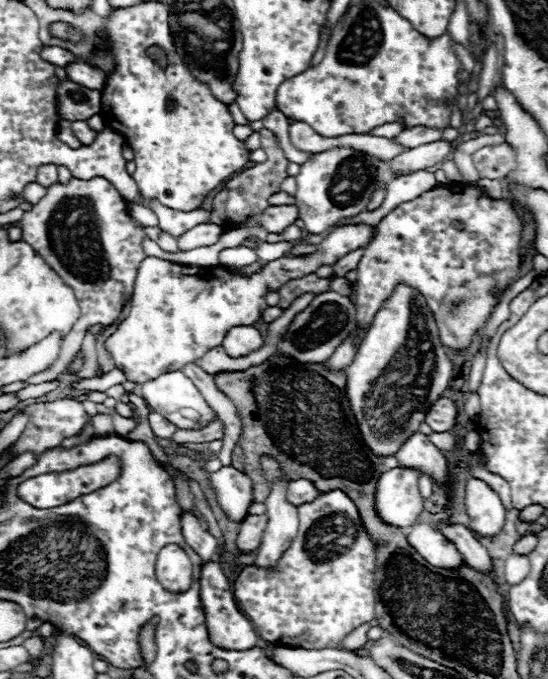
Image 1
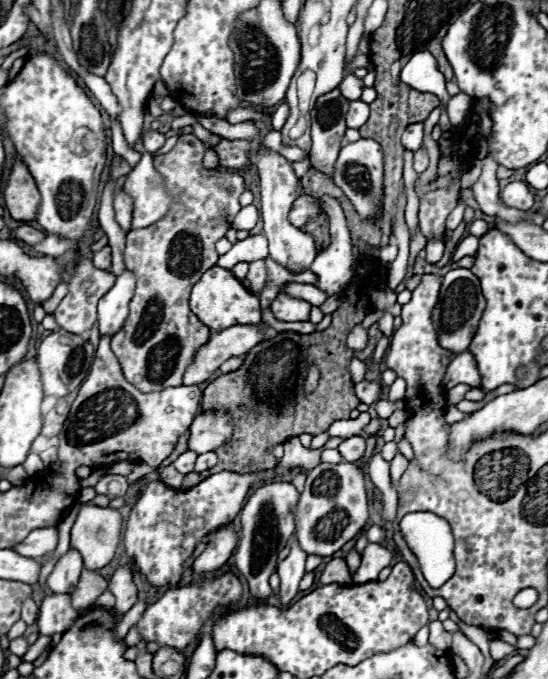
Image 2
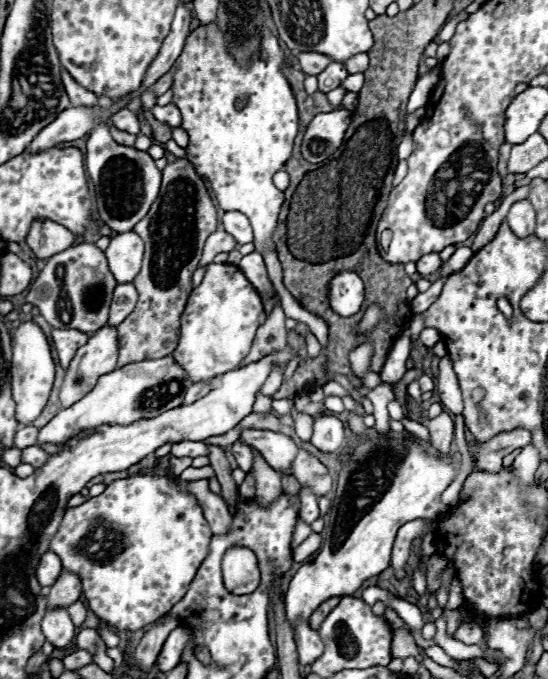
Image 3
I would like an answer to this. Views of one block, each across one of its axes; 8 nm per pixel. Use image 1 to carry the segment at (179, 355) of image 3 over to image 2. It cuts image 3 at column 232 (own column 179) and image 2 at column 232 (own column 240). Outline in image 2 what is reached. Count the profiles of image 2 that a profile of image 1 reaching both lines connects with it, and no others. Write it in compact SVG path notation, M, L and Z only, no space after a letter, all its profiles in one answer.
M214 266L202 274L202 278L194 284L190 296L192 312L212 330L224 330L234 324L258 324L260 322L260 302L258 298L248 292L242 282L226 268Z

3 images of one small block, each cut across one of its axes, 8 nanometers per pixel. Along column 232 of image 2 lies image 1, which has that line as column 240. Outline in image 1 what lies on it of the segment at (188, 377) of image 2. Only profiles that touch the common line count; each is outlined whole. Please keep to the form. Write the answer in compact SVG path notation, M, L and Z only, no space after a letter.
M236 326L232 330L228 330L226 338L222 340L222 348L226 350L228 356L232 358L240 358L240 356L248 356L250 352L258 350L262 346L264 338L260 334L260 330L256 330L254 326Z

